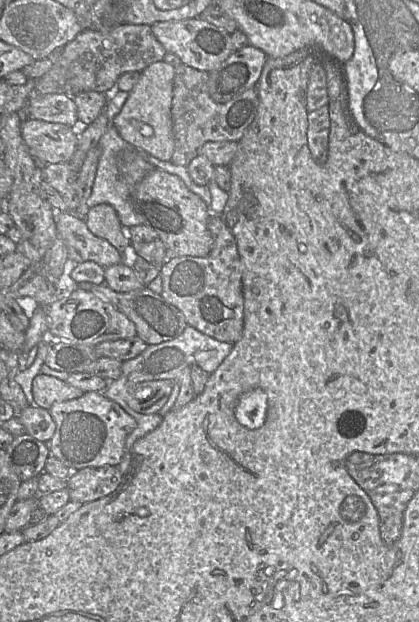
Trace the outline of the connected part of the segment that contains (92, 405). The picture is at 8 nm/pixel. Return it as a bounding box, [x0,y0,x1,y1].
[46,392,137,471]

